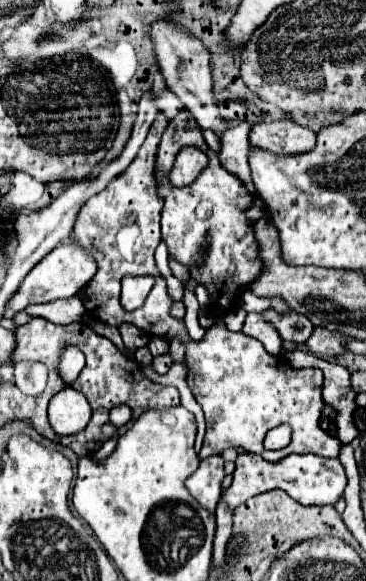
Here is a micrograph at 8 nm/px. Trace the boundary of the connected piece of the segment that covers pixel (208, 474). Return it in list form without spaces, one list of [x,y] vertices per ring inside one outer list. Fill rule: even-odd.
[[[214,455],[200,461],[198,471],[186,479],[186,487],[204,509],[214,511],[220,499],[222,479],[224,479],[224,459],[220,455]]]

